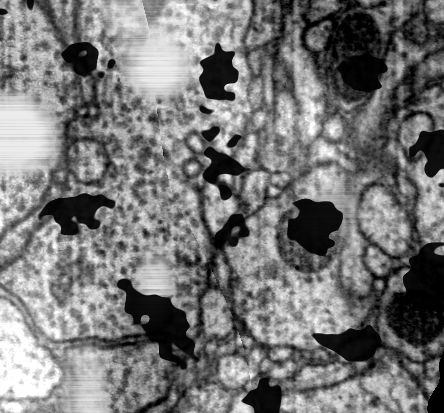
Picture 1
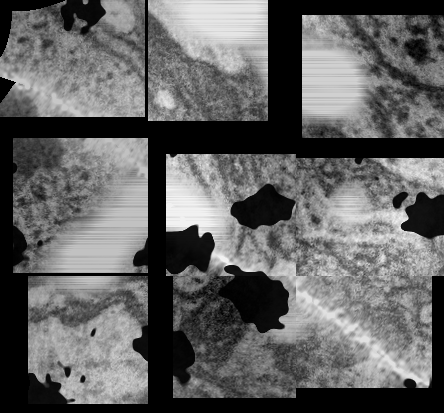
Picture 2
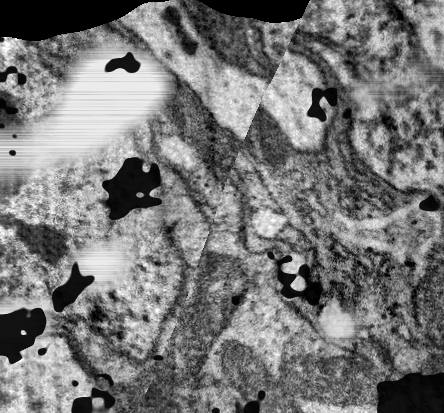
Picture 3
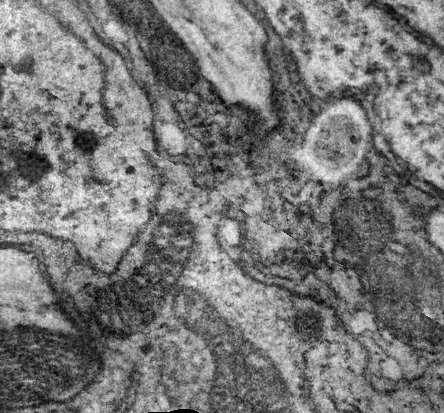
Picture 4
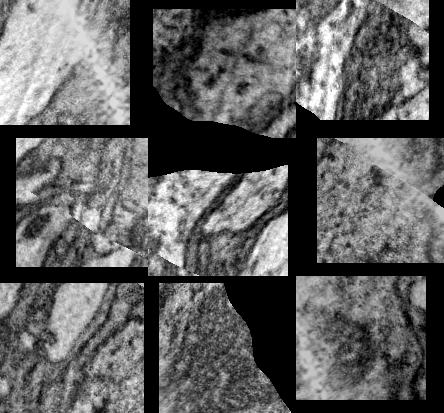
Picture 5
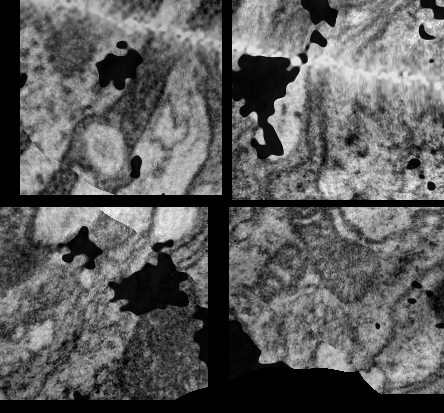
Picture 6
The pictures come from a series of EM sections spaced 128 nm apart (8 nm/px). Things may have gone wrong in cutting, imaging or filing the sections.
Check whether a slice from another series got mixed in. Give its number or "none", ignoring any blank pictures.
1

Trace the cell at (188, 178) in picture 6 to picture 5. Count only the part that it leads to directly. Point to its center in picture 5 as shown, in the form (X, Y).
(5, 95)

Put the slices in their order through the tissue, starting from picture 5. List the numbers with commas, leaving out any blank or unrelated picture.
5, 6, 4, 3, 2

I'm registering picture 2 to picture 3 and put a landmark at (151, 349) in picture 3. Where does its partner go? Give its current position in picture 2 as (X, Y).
(204, 299)

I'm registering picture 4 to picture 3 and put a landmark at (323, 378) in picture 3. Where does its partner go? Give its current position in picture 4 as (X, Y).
(283, 325)

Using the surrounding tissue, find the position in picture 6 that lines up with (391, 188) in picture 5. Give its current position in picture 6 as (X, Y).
(393, 211)

